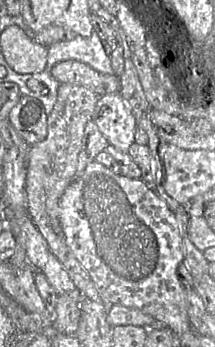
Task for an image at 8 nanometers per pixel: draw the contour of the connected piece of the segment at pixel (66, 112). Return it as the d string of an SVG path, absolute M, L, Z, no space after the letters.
M60 83L57 89L56 103L48 116L47 137L43 141L31 145L26 158L28 216L67 270L75 287L83 297L92 300L99 300L97 290L90 275L66 243L58 218L58 204L67 186L79 175L78 160L85 147L86 125L93 118L100 96L103 95L98 95L79 84Z

